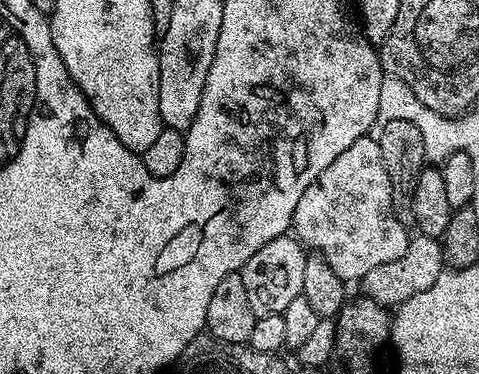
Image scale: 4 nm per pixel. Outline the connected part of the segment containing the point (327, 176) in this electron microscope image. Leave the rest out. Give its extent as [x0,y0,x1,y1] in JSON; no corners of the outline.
[292,134,410,281]

